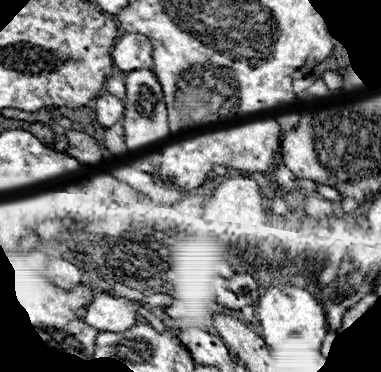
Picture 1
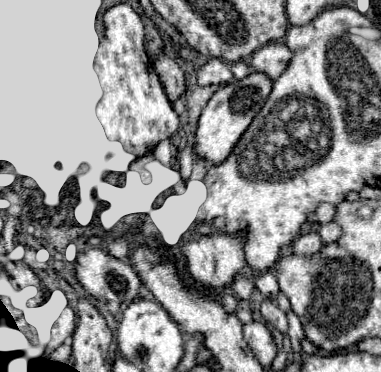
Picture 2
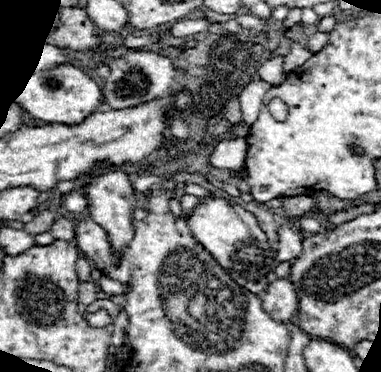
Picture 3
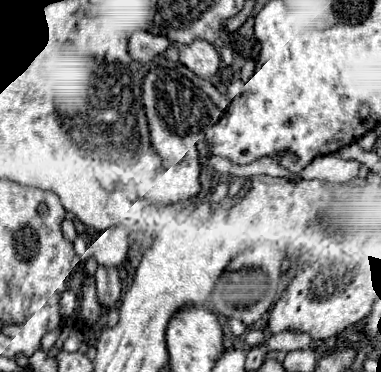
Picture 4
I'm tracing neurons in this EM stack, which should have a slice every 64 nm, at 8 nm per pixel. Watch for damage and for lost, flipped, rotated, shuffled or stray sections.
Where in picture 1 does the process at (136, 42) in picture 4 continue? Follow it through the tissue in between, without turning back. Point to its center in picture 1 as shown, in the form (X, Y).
(131, 51)

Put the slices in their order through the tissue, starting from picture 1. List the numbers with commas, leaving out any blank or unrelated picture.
1, 2, 3, 4

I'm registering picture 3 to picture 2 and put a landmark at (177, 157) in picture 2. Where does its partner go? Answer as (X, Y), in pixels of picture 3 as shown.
(227, 187)

